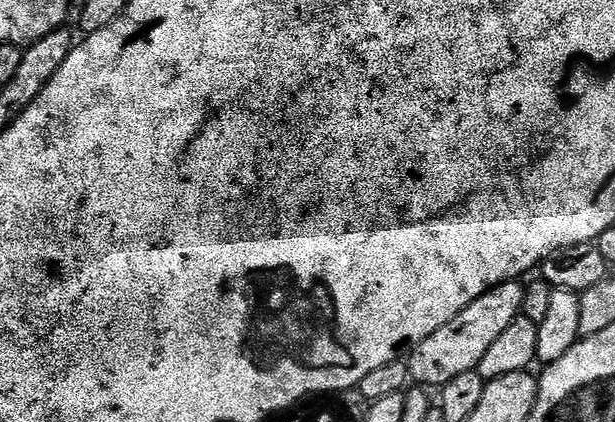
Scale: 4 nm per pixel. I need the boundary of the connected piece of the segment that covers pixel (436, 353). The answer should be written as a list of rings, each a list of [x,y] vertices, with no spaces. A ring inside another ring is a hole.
[[[517,280],[501,283],[481,295],[481,299],[469,303],[461,315],[449,319],[445,327],[437,327],[429,339],[410,350],[406,362],[411,381],[419,387],[442,387],[449,383],[449,379],[457,379],[457,375],[476,372],[485,351],[489,351],[489,347],[505,332],[505,327],[513,323],[513,319],[521,316],[524,299],[524,282]]]

